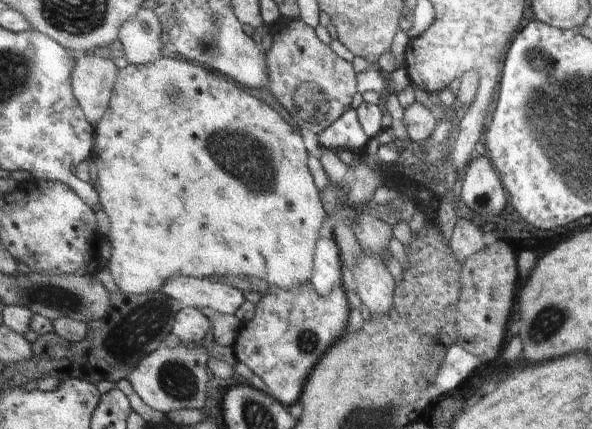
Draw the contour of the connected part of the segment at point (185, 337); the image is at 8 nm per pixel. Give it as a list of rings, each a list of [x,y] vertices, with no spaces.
[[[183,307],[175,316],[171,335],[187,346],[200,345],[212,322],[195,307]]]

